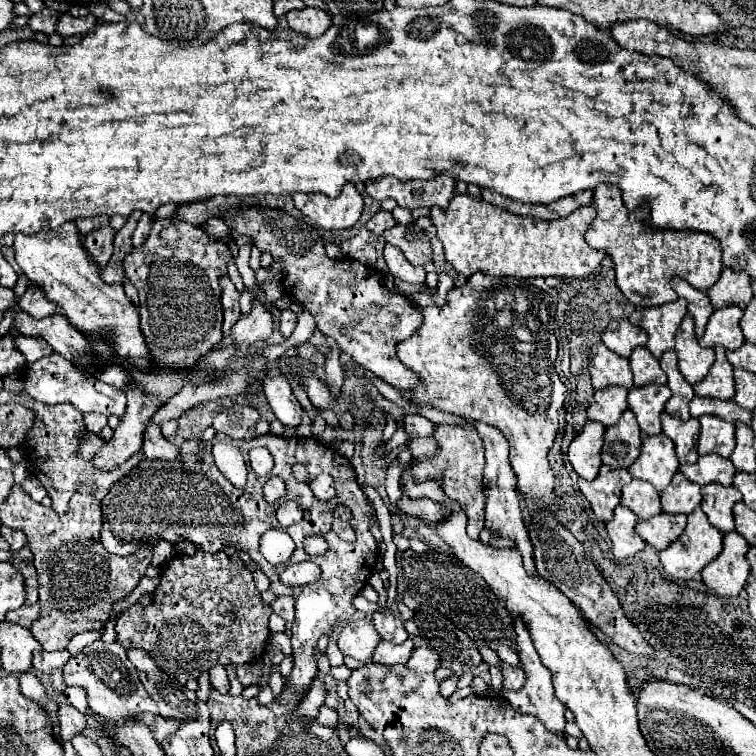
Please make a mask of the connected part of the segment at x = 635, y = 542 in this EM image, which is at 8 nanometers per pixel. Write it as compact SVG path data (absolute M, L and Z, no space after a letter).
M617 506L615 508L615 516L609 524L605 524L607 534L613 542L613 555L618 560L625 559L629 556L634 556L645 548L645 542L639 534L635 534L635 522L637 522L637 516L625 508L625 506Z

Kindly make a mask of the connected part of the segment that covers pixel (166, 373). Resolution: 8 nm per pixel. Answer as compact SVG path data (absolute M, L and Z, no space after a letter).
M155 218L149 240L143 246L133 248L133 252L127 254L127 258L123 260L125 274L139 292L141 332L147 342L151 364L149 372L137 368L135 364L127 366L129 376L137 380L137 388L125 388L125 418L113 430L113 436L105 444L105 448L101 448L93 458L93 466L97 466L99 470L111 470L115 466L121 466L141 450L141 436L147 420L187 382L195 380L193 368L197 368L203 356L223 338L219 276L227 274L227 262L231 258L231 252L227 244L211 240L207 232L199 226L191 226L176 219L172 223L179 230L179 240L175 246L163 244L160 238L162 229L171 224L169 218Z

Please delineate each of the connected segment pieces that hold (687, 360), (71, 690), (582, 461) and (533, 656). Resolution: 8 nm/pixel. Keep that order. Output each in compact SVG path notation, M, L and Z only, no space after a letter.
M685 316L677 334L675 334L675 352L679 356L679 370L685 376L689 384L697 384L703 380L713 366L715 352L713 348L703 348L697 342L697 336L693 332L693 318Z
M69 686L69 688L65 690L65 698L67 698L67 702L69 702L73 708L77 708L81 714L93 716L93 712L91 712L91 708L89 708L89 704L87 704L87 692L85 692L83 688Z
M589 420L569 444L567 458L573 470L585 480L593 480L599 474L599 466L601 466L599 454L603 446L603 434L605 434L605 426L601 422Z
M515 616L515 624L513 626L515 626L515 634L517 634L515 636L515 652L517 652L519 664L521 664L521 668L525 672L525 686L521 690L517 690L517 692L507 690L507 688L501 688L501 690L497 690L497 694L503 696L521 714L531 714L531 716L539 718L549 730L555 730L557 734L563 734L563 728L565 728L565 716L563 716L565 706L563 706L561 700L557 700L557 696L553 692L551 672L539 660L539 654L537 654L533 642L531 642L531 636L529 636L529 630L527 630L525 622L519 616Z

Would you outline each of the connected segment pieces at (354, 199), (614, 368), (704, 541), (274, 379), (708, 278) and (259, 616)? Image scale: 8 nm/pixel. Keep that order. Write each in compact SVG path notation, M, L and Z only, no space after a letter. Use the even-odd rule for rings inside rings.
M345 184L337 198L329 198L317 192L295 192L293 204L325 230L351 228L363 212L363 198L355 184Z
M595 342L591 348L589 372L591 372L591 380L593 380L595 390L615 386L615 384L623 386L623 388L633 386L629 360L623 356L617 356L603 342Z
M695 508L687 516L687 528L683 530L681 538L677 538L677 542L673 542L665 550L661 550L659 558L669 576L679 578L679 580L689 580L697 572L701 572L713 558L717 558L721 550L723 550L723 532L707 520L707 516L701 508Z
M267 368L263 372L263 394L283 426L297 428L301 424L301 404L293 396L289 380L281 374L279 368Z
M599 184L599 188L593 190L593 204L597 208L597 218L589 226L585 240L593 248L605 248L605 252L613 258L617 286L633 306L649 308L673 302L675 296L669 292L669 280L673 276L685 274L687 282L701 292L707 292L719 280L723 270L721 244L711 234L688 229L651 230L643 222L649 212L645 212L645 208L627 212L621 200L621 192L615 184ZM641 224L647 230L641 230Z
M201 548L195 556L175 556L161 570L161 584L153 594L151 606L135 604L127 608L115 622L117 644L123 648L141 648L153 656L157 668L185 684L189 678L199 678L215 664L237 666L259 662L265 654L265 642L269 640L269 616L271 608L261 602L261 594L255 588L251 572L241 560L231 562L225 552L209 554Z

